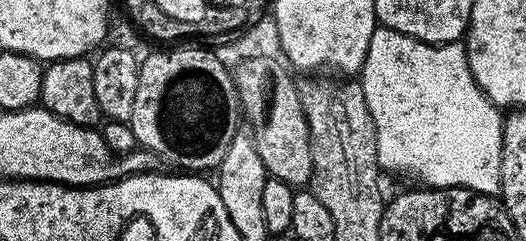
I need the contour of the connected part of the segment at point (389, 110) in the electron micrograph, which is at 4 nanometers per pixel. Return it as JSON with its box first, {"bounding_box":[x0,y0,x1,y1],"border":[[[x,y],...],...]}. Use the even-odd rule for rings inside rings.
{"bounding_box":[361,27,505,196],"border":[[[376,27],[373,38],[369,38],[361,83],[365,106],[369,106],[377,134],[380,169],[412,172],[423,179],[420,181],[424,185],[433,188],[468,188],[486,196],[495,196],[499,192],[505,116],[477,86],[462,43],[426,44],[405,34],[397,34],[397,30]]]}

